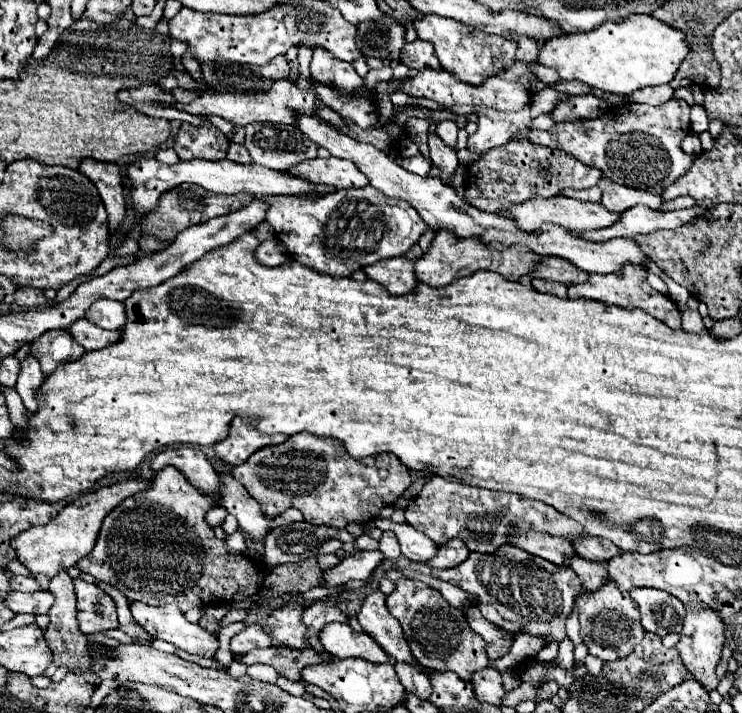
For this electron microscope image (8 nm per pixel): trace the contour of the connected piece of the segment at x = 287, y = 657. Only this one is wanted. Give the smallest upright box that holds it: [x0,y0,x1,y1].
[236,645,296,681]

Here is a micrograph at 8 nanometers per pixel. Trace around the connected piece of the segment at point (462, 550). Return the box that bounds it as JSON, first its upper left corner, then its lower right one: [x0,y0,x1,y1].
[428,539,468,569]

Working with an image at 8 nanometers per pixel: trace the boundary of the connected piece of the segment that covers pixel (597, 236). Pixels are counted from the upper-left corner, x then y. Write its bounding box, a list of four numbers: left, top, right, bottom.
[578,205,706,241]

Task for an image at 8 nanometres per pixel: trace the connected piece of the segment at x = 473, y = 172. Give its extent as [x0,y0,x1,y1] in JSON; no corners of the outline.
[464,139,602,213]

